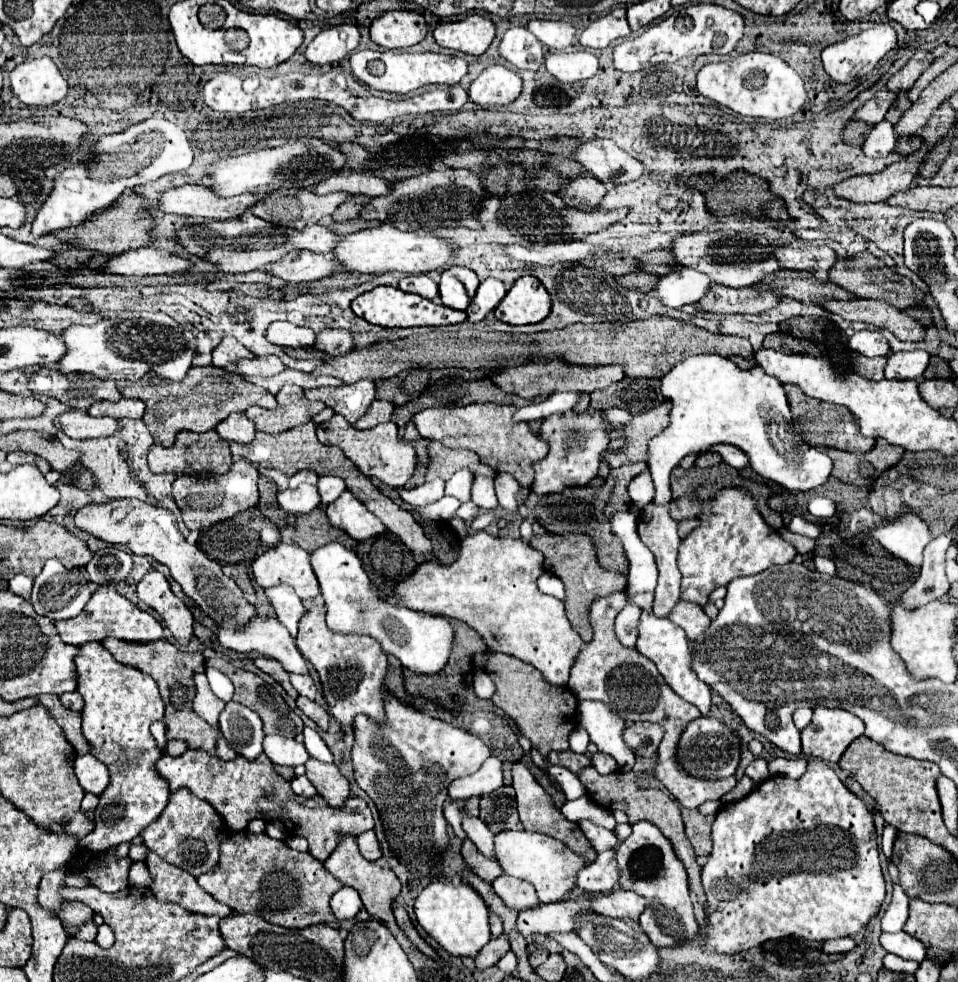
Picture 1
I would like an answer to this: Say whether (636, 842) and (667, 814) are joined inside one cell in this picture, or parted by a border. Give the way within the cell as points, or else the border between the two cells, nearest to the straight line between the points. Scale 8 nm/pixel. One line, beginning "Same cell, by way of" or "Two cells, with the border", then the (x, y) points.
Two cells, with the border (632, 825), (640, 820), (649, 820), (670, 840), (674, 847), (674, 852), (679, 856), (682, 864), (684, 864), (684, 868), (687, 870), (691, 892)

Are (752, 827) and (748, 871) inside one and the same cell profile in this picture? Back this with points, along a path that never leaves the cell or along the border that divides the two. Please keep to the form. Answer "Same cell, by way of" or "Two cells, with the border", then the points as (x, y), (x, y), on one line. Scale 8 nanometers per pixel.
Same cell, by way of (746, 865)

